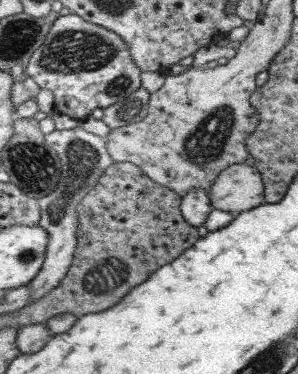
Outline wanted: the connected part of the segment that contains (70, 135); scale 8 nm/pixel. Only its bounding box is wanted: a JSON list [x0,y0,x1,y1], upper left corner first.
[29,126,115,302]

